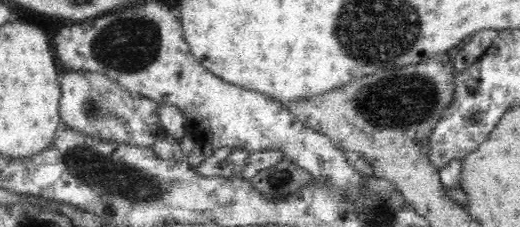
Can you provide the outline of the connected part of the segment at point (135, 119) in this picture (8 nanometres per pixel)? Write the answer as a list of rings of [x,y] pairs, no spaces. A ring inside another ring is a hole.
[[[63,70],[59,114],[62,125],[72,127],[92,137],[117,139],[142,147],[150,147],[162,134],[158,121],[158,103],[132,96],[101,72]]]

